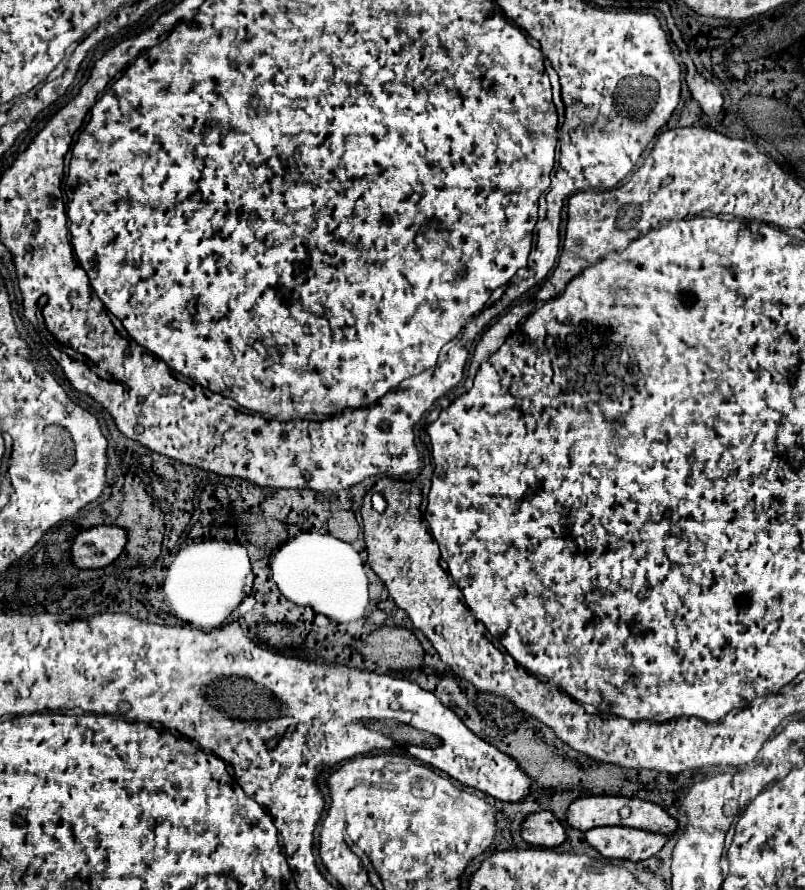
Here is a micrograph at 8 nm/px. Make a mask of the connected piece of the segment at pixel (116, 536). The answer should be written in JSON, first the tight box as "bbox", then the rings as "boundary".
{"bbox":[71,526,127,568],"boundary":[[[95,526],[75,536],[71,558],[77,568],[103,568],[117,560],[127,544],[127,530],[119,526]]]}

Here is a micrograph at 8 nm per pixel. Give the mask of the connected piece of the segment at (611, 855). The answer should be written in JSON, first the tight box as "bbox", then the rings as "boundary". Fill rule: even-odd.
{"bbox":[585,826,669,860],"boundary":[[[625,826],[595,827],[585,832],[587,842],[609,860],[647,860],[657,854],[669,836]]]}

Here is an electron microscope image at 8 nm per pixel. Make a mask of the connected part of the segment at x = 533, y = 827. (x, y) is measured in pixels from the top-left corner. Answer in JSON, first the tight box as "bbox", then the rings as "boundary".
{"bbox":[523,812,567,848],"boundary":[[[537,812],[525,818],[523,838],[533,846],[553,848],[567,840],[567,832],[551,812]]]}

